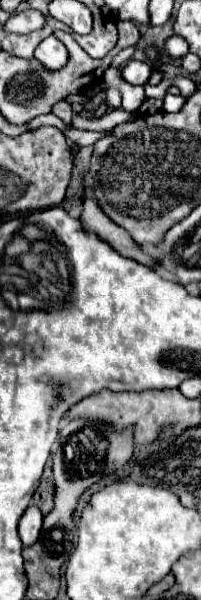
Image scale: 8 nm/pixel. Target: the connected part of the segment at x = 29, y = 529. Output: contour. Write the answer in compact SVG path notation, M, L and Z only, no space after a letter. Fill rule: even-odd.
M31 504L19 520L19 536L25 546L31 546L37 542L39 532L41 532L41 524L43 524L43 514L37 506Z

